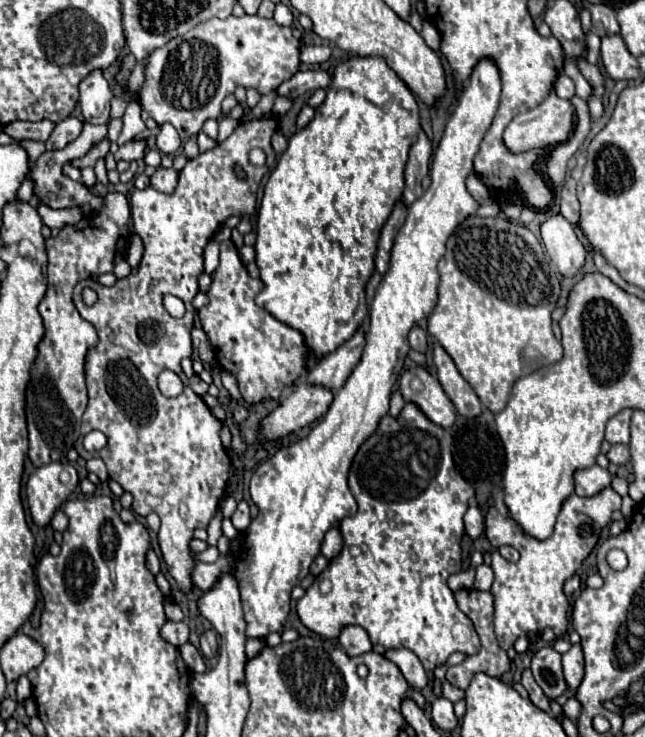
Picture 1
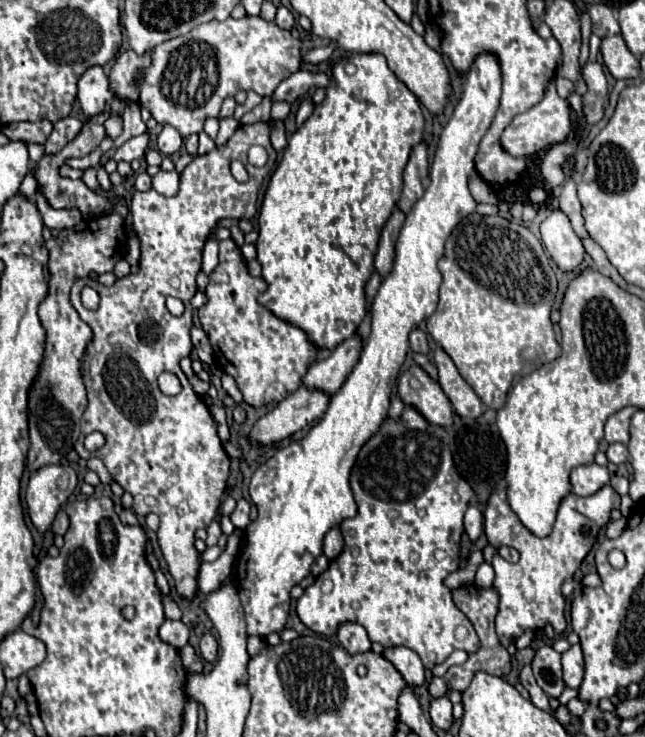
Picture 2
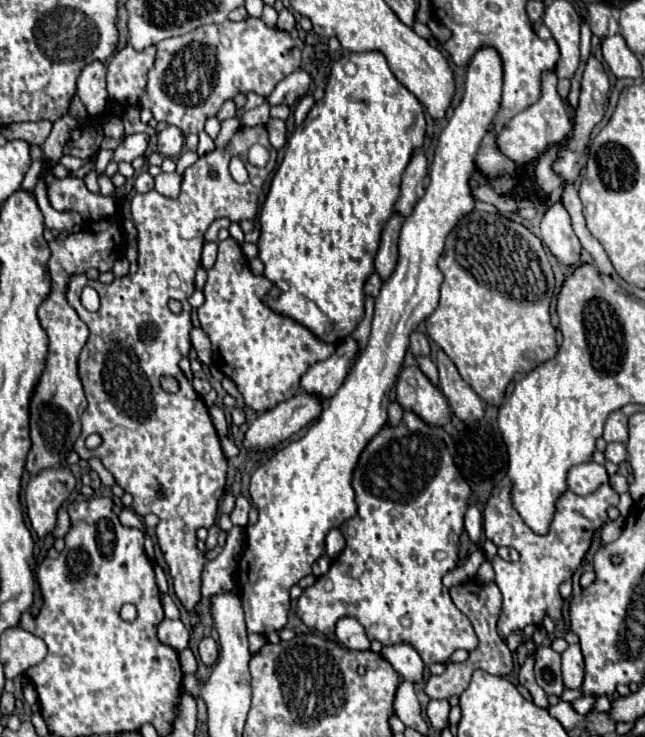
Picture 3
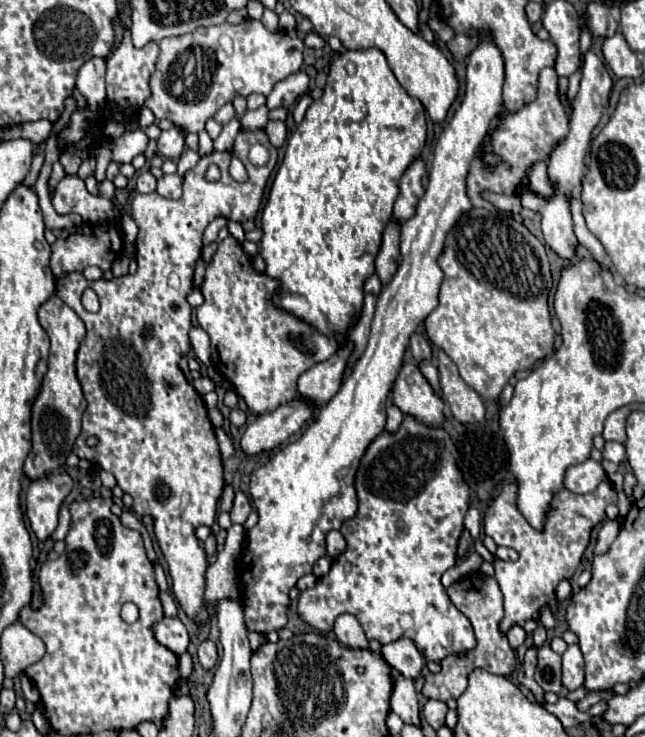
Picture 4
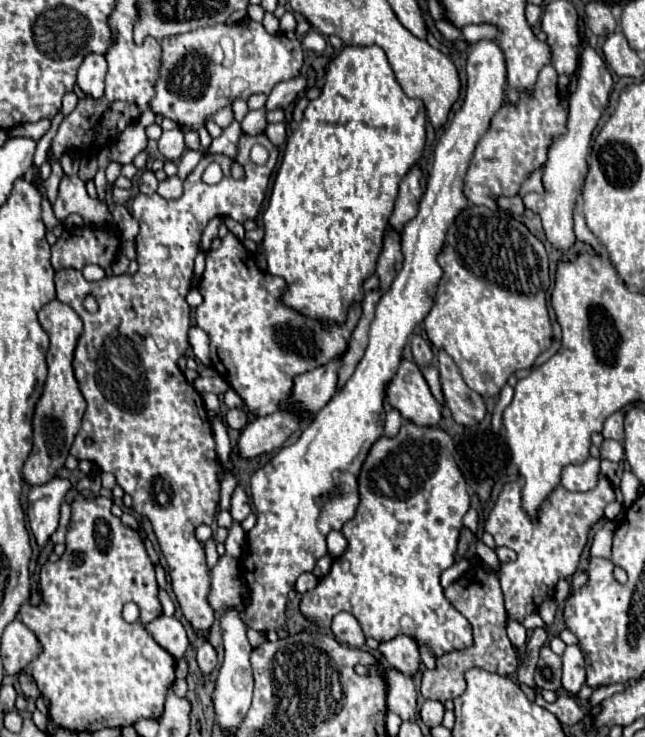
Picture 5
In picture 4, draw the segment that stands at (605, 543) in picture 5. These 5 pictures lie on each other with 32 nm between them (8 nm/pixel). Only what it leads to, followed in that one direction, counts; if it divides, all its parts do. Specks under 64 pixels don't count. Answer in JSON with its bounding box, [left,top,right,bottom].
[594,517,622,555]

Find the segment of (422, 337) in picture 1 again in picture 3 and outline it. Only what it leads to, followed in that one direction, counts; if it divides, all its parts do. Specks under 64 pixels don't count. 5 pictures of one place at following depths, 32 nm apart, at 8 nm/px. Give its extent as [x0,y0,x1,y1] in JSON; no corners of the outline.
[410,332,430,358]

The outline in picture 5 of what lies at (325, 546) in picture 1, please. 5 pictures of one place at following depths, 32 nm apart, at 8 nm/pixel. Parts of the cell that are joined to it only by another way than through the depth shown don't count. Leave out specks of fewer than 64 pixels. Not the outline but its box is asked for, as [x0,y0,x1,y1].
[326,532,346,558]

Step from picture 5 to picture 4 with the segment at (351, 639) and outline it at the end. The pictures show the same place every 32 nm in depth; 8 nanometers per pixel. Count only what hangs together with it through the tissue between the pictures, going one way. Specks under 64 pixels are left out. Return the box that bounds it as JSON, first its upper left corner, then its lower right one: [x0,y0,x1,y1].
[334,614,368,648]

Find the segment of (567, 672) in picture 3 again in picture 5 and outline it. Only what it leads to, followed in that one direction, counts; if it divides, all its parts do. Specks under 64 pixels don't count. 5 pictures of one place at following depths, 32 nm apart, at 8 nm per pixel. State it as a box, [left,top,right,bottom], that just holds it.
[562,646,586,694]

